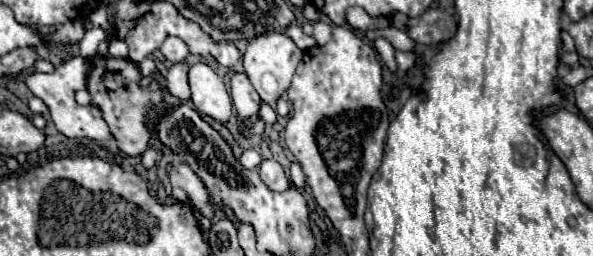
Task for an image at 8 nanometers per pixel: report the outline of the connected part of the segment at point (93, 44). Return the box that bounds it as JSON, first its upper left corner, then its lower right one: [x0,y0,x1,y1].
[80,28,108,59]

